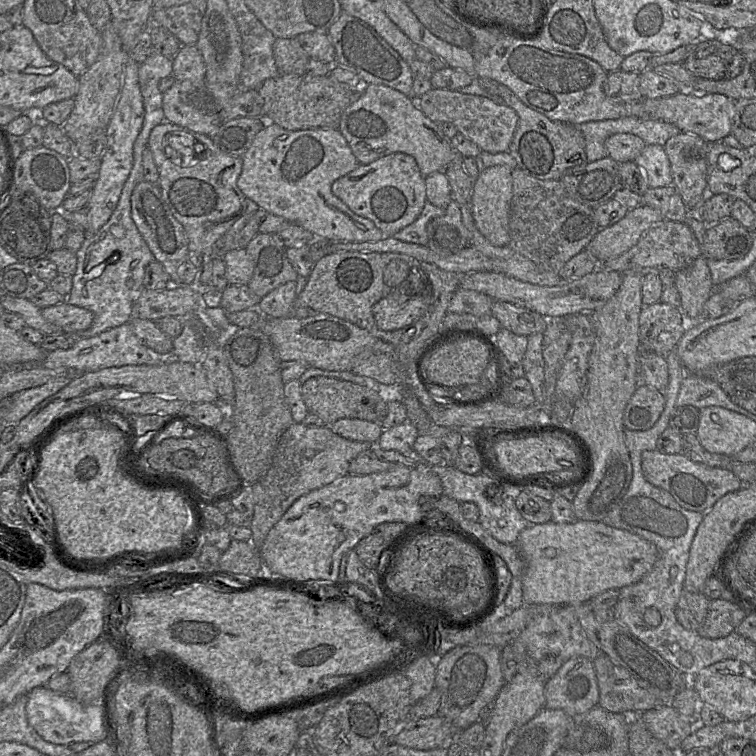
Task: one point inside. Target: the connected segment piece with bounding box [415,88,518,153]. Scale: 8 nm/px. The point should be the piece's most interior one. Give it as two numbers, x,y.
490,126

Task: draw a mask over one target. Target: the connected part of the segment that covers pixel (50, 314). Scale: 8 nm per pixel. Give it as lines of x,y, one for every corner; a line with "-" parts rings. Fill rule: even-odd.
64,301
41,309
43,317
62,328
65,333
77,334
87,330
93,322
93,313

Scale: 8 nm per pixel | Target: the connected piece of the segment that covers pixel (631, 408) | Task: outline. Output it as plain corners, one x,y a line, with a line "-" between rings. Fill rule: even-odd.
641,382
626,405
624,427
636,431
650,429
659,419
665,403
663,393

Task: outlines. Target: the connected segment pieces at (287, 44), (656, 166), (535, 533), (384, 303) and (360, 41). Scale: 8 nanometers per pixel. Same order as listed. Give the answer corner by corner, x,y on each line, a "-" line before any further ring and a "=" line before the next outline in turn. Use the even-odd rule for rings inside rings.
297,38
275,39
273,55
279,74
304,74
310,59
=
646,145
634,162
644,171
650,188
673,184
671,166
662,146
=
575,520
531,525
519,534
517,546
525,561
522,592
525,605
579,605
608,589
638,582
658,558
650,541
602,521
=
430,284
421,294
391,292
372,307
375,324
382,331
406,327
424,315
430,305
=
342,12
327,34
336,53
336,64
356,74
363,84
391,87
412,97
413,74
402,57
367,23

